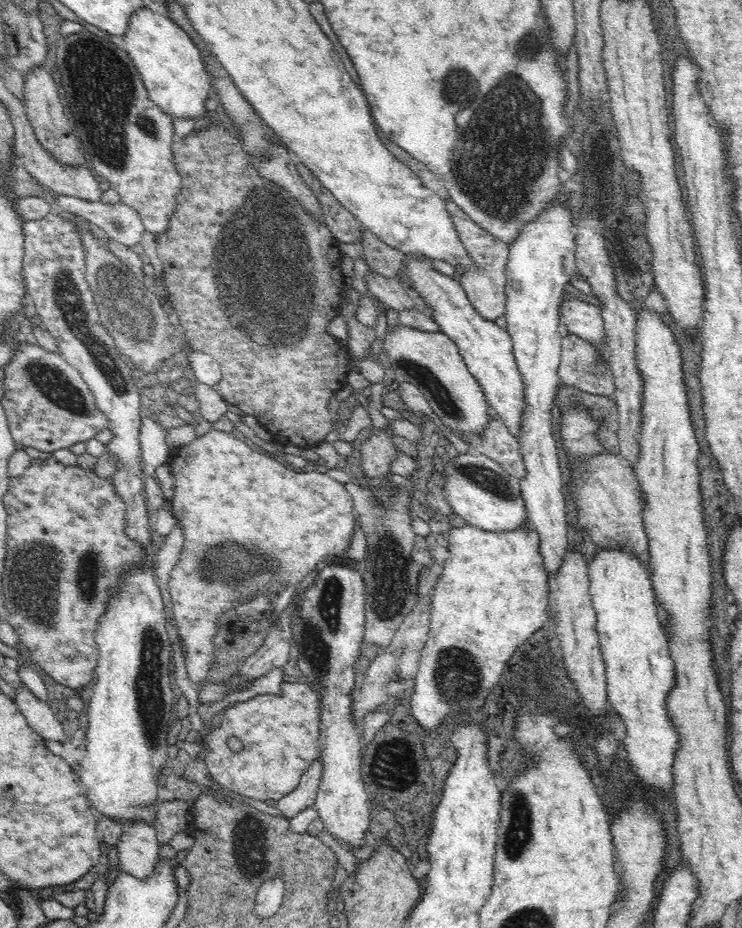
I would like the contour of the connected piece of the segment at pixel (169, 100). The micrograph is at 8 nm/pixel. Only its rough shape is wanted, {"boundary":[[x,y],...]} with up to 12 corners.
{"boundary":[[139,8],[123,34],[151,100],[205,114],[213,78],[170,16]]}

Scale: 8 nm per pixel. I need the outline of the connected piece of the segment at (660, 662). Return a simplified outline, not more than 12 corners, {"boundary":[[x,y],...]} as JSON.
{"boundary":[[597,552],[591,602],[632,772],[672,796],[675,686],[651,570]]}

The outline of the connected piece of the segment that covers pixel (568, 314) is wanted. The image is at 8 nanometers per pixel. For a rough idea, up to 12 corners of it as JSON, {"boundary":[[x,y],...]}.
{"boundary":[[576,297],[558,304],[560,323],[595,347],[605,342],[598,306]]}

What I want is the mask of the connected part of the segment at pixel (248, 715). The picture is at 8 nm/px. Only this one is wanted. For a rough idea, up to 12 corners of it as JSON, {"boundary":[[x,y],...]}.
{"boundary":[[305,681],[222,708],[203,743],[234,793],[282,800],[321,758]]}

